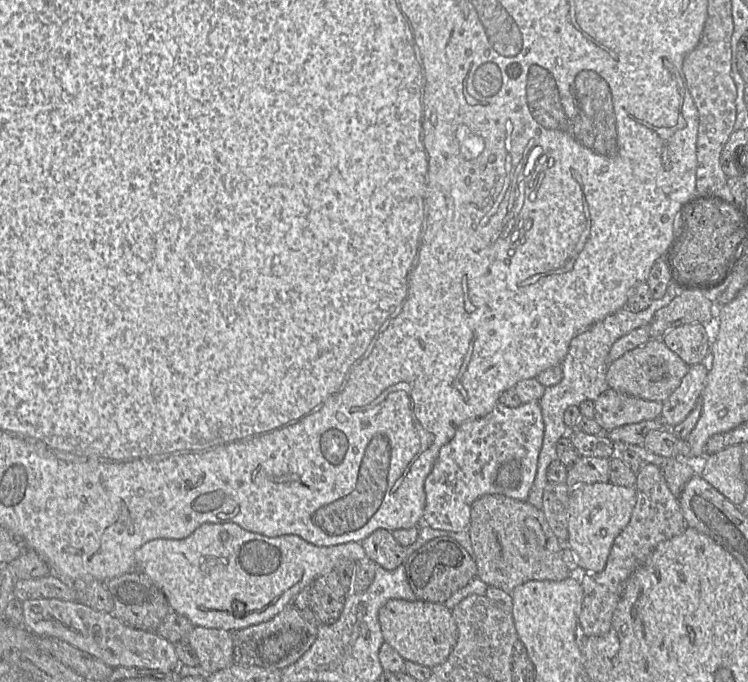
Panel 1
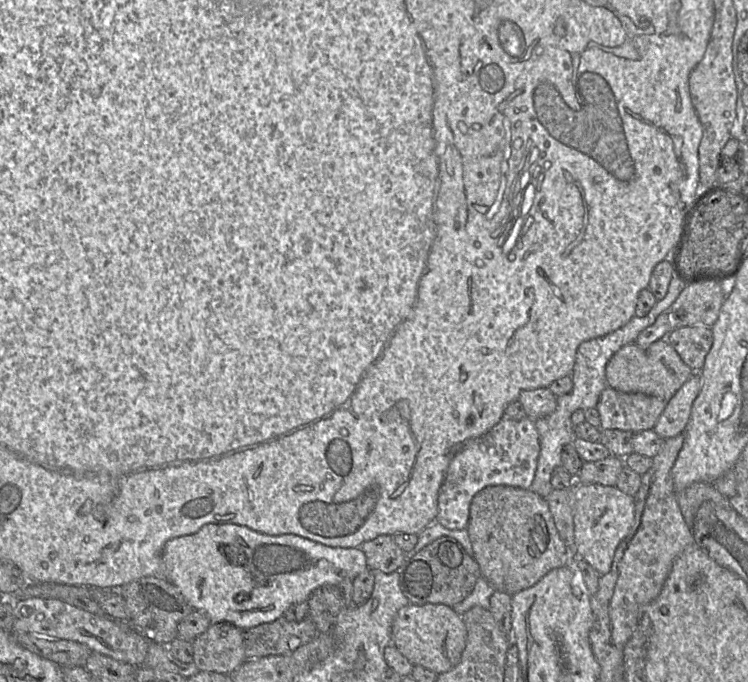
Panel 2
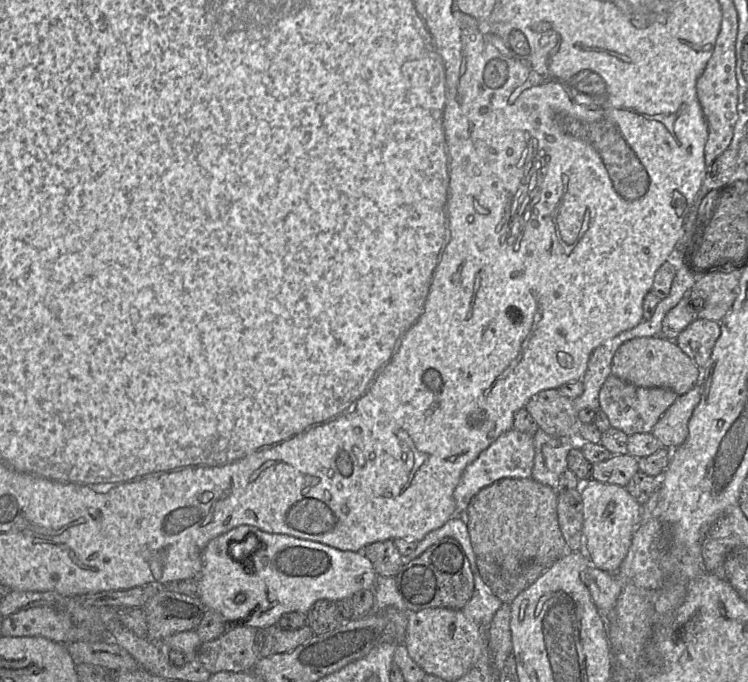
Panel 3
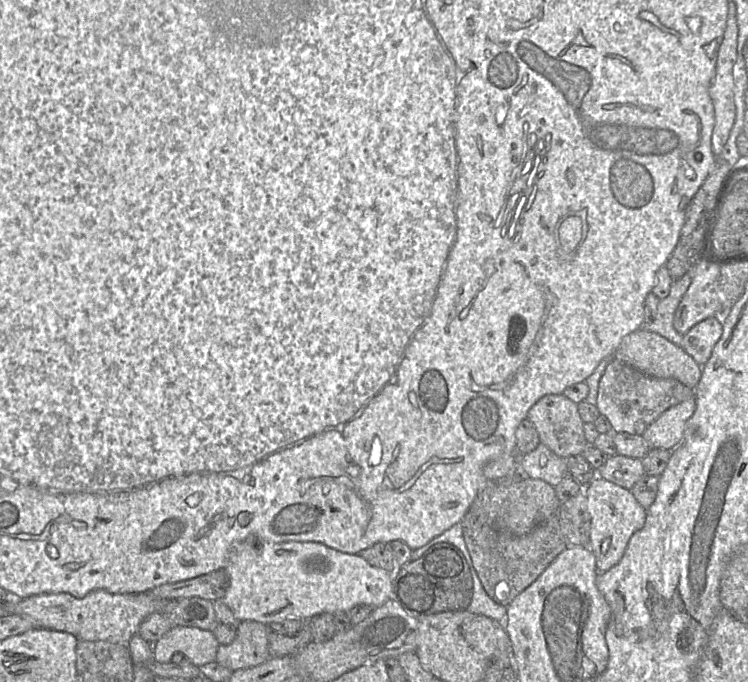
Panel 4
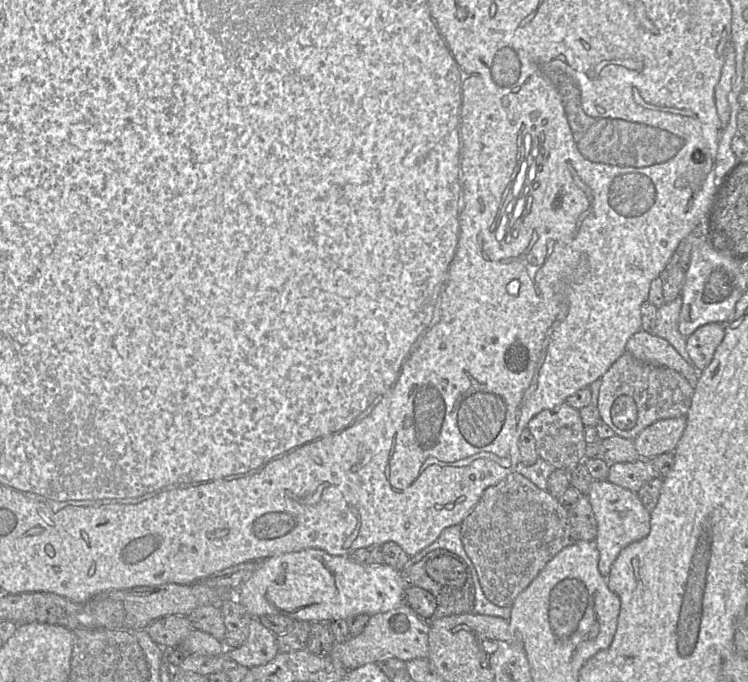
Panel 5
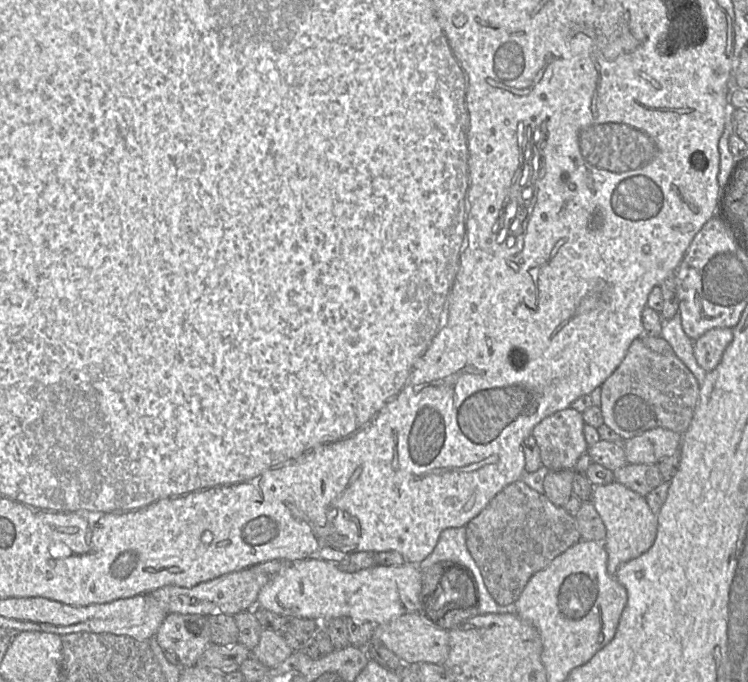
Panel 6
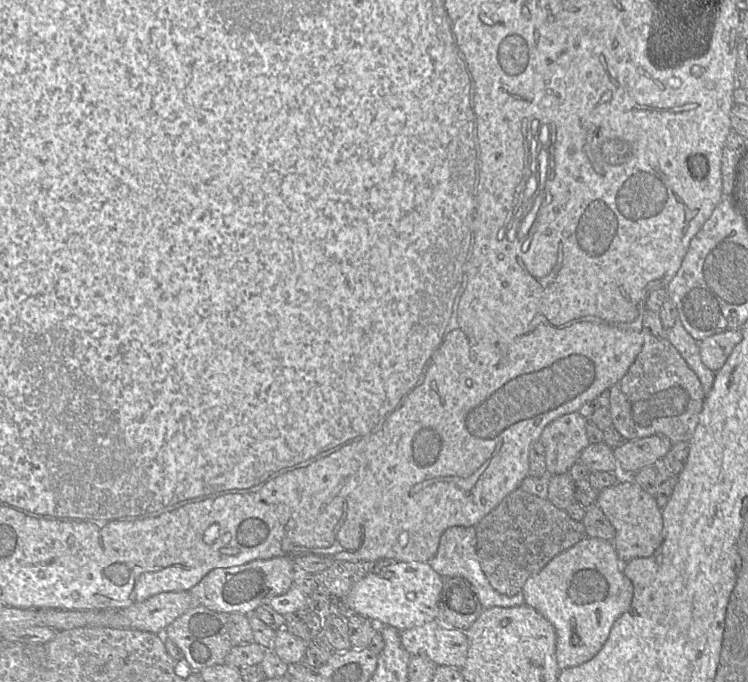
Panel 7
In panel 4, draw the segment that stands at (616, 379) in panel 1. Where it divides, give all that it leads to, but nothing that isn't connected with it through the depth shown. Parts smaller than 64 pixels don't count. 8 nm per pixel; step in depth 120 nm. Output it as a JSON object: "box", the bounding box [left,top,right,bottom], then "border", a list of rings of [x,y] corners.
{"box":[613,329,702,389],"border":[[[638,329],[626,335],[613,354],[614,359],[629,365],[640,372],[655,378],[678,380],[690,389],[695,389],[701,378],[702,367],[677,346],[661,335]]]}

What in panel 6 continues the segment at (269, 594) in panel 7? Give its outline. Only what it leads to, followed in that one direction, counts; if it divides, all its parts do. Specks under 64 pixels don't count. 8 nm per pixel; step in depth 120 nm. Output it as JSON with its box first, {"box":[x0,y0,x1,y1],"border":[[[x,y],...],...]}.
{"box":[150,568,272,615],"border":[[[245,568],[201,582],[192,587],[166,585],[153,590],[150,595],[159,602],[167,614],[235,615],[245,610],[253,610],[257,606],[258,594],[270,580],[270,576],[272,575],[267,575],[257,568]]]}

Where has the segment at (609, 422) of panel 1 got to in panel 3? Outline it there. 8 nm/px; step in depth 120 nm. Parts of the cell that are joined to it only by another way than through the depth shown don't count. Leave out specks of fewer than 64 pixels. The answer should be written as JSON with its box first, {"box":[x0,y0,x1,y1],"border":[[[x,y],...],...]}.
{"box":[599,375,678,436],"border":[[[609,375],[599,392],[599,406],[607,416],[612,428],[628,436],[636,433],[650,433],[663,413],[675,402],[678,394],[669,388],[643,388]]]}

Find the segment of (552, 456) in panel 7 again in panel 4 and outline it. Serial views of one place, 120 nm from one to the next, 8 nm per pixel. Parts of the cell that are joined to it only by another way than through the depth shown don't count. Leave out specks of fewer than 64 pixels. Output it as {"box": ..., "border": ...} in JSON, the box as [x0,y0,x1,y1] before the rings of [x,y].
{"box":[528,394,588,458],"border":[[[549,394],[541,397],[528,411],[529,419],[538,431],[540,443],[562,458],[582,455],[588,444],[584,432],[578,405],[563,394]]]}

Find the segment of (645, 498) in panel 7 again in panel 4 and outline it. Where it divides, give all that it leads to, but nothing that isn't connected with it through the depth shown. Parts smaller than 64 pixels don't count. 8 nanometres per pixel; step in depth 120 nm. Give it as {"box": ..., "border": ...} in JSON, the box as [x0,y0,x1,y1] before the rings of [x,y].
{"box":[583,476,646,573],"border":[[[596,476],[583,488],[587,497],[587,508],[591,518],[588,547],[595,555],[599,573],[608,571],[619,563],[631,536],[646,521],[646,510],[638,503],[630,490]]]}

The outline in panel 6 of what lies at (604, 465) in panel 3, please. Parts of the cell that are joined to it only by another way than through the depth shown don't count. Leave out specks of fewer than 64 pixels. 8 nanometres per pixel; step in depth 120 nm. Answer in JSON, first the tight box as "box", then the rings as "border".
{"box":[614,464,662,496],"border":[[[626,464],[614,471],[615,481],[641,496],[646,496],[662,483],[657,464]]]}

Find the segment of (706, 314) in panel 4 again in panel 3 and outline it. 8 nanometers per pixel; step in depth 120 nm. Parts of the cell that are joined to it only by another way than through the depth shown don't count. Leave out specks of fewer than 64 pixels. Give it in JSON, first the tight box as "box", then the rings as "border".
{"box":[661,289,704,340],"border":[[[691,289],[687,290],[678,304],[668,311],[662,321],[661,337],[675,340],[693,321],[704,307],[704,300]]]}

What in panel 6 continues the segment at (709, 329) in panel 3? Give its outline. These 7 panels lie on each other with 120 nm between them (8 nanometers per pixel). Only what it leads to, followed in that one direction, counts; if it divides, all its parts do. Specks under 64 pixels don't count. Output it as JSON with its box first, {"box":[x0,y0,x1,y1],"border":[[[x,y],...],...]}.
{"box":[693,328,732,373],"border":[[[713,328],[695,340],[693,352],[699,366],[707,373],[715,369],[732,339],[731,328]]]}

